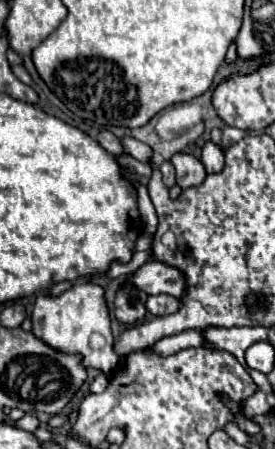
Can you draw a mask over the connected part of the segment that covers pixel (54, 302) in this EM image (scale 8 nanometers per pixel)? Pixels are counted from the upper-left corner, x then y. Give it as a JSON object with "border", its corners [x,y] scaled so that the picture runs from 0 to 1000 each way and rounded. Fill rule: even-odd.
{"border":[[[327,626],[276,630],[218,661],[138,657],[124,670],[116,724],[124,724],[116,742],[160,764],[175,764],[182,773],[204,773],[211,782],[233,782],[233,786],[298,786],[305,817],[349,817],[371,831],[400,835],[429,822],[429,808],[444,808],[444,791],[415,782],[415,751],[400,737],[400,702],[378,666],[378,644],[349,630],[327,630]],[[335,742],[371,746],[378,768],[364,777],[342,777],[327,768]]]}

